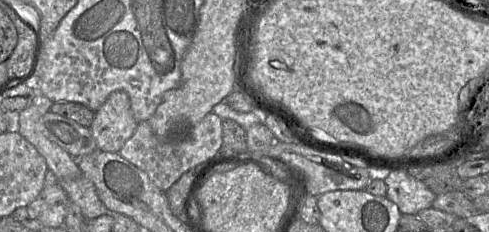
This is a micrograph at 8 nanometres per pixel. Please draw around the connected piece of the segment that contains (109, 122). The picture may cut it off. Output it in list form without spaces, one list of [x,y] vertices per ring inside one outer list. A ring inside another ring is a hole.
[[[124,91],[112,92],[104,104],[94,112],[90,126],[97,150],[119,153],[137,128],[130,99]]]

